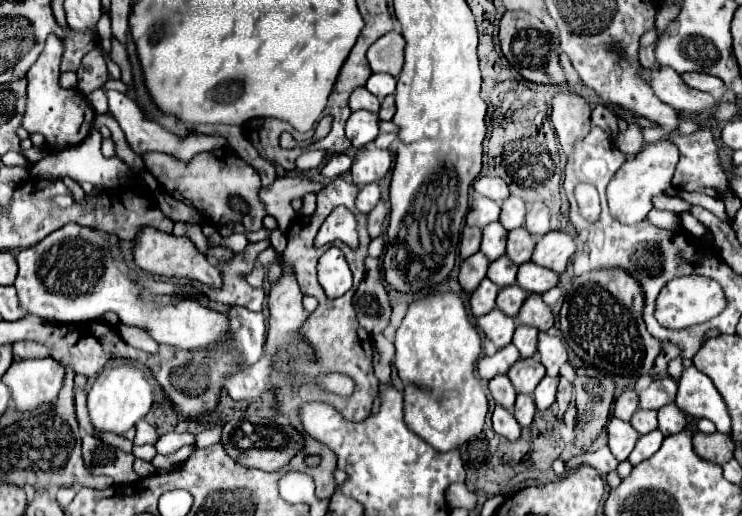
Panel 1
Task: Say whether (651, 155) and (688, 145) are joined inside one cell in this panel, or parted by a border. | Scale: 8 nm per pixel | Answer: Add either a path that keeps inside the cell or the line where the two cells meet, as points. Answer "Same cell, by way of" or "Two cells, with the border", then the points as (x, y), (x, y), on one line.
Two cells, with the border (645, 144), (661, 143), (661, 141), (667, 139), (669, 143), (672, 143), (678, 149), (679, 162), (677, 163), (671, 181), (672, 188)

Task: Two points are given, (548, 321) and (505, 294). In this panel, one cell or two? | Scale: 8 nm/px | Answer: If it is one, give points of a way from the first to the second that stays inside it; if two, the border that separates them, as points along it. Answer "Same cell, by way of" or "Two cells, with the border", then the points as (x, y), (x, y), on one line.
Two cells, with the border (516, 318), (518, 312), (520, 311), (520, 308), (522, 308), (522, 306), (525, 304), (526, 298), (528, 298), (529, 293)

